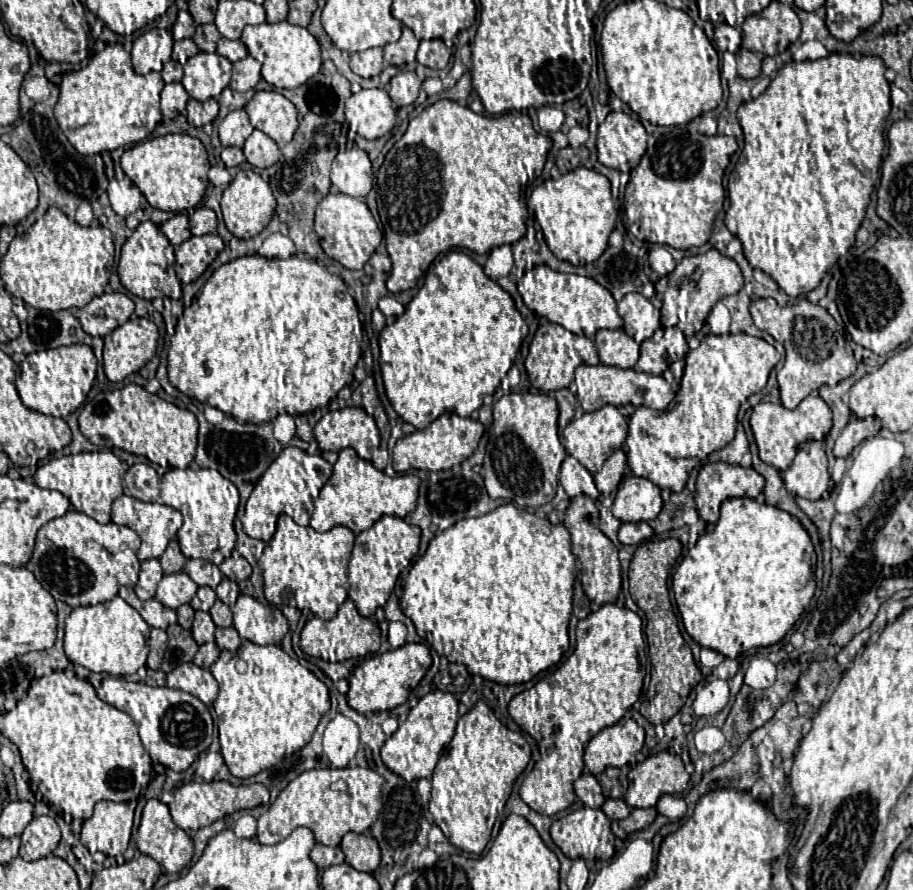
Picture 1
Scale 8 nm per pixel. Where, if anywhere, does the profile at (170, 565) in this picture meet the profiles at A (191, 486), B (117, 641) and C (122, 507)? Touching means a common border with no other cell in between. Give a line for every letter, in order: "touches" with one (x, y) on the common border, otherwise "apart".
A: touches (181, 549)
B: apart
C: touches (166, 547)

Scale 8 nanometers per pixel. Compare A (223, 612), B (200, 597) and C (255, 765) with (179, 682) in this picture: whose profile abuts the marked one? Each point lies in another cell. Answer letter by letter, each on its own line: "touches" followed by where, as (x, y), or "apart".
A: apart
B: apart
C: touches (217, 685)

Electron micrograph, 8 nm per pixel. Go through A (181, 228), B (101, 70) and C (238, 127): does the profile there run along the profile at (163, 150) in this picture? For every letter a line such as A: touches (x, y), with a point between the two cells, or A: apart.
A: touches (179, 212)
B: touches (139, 142)
C: apart

